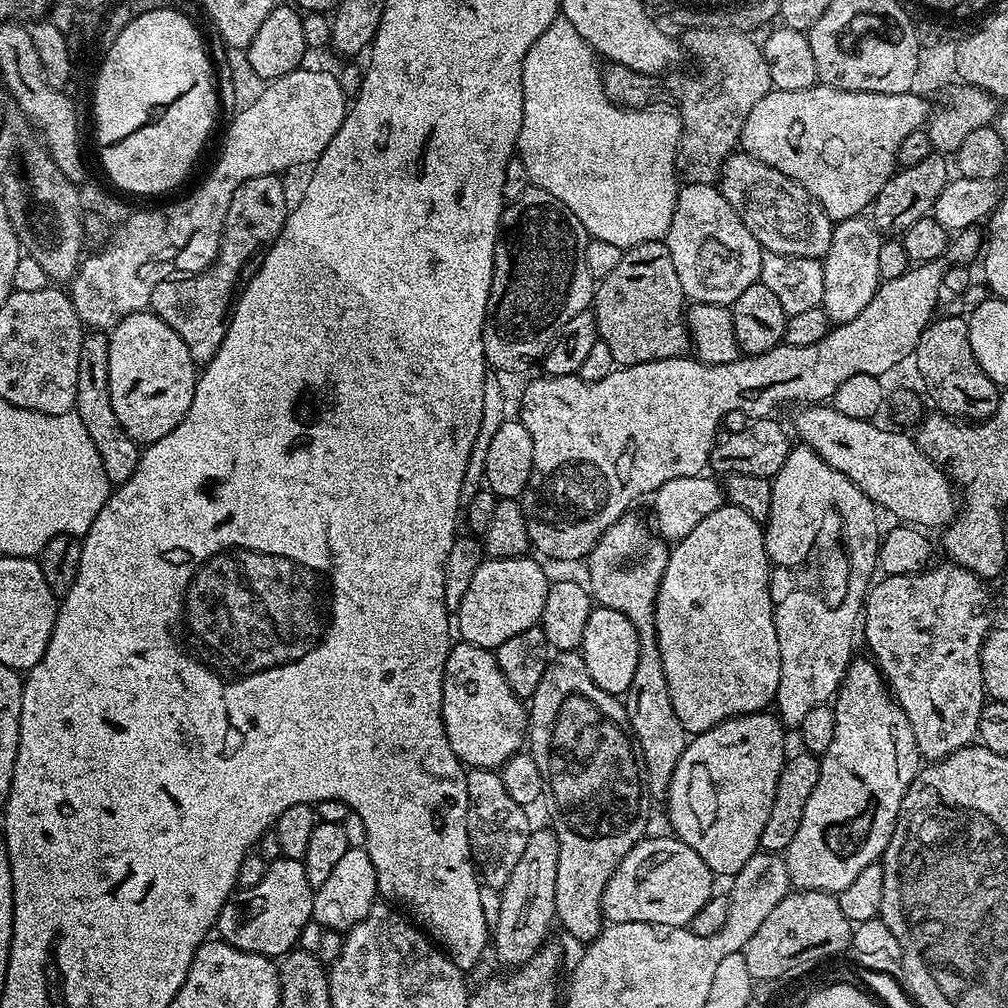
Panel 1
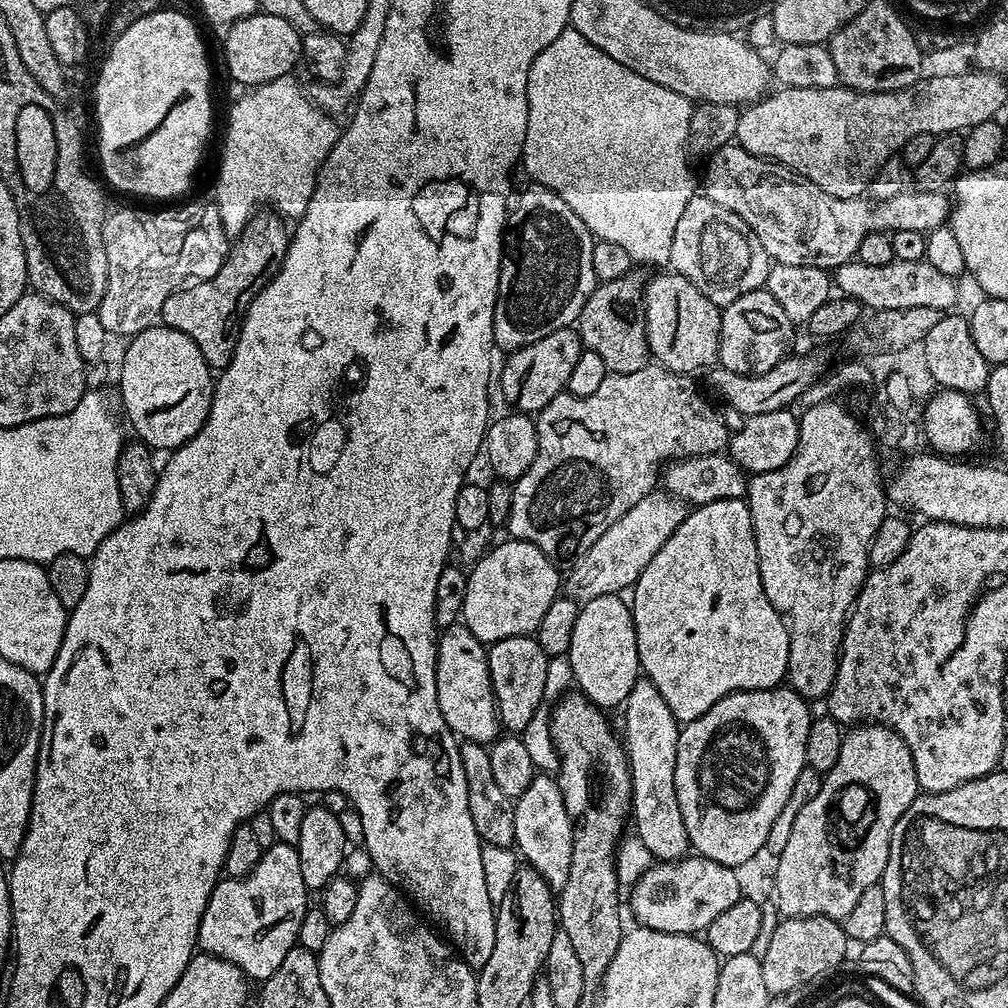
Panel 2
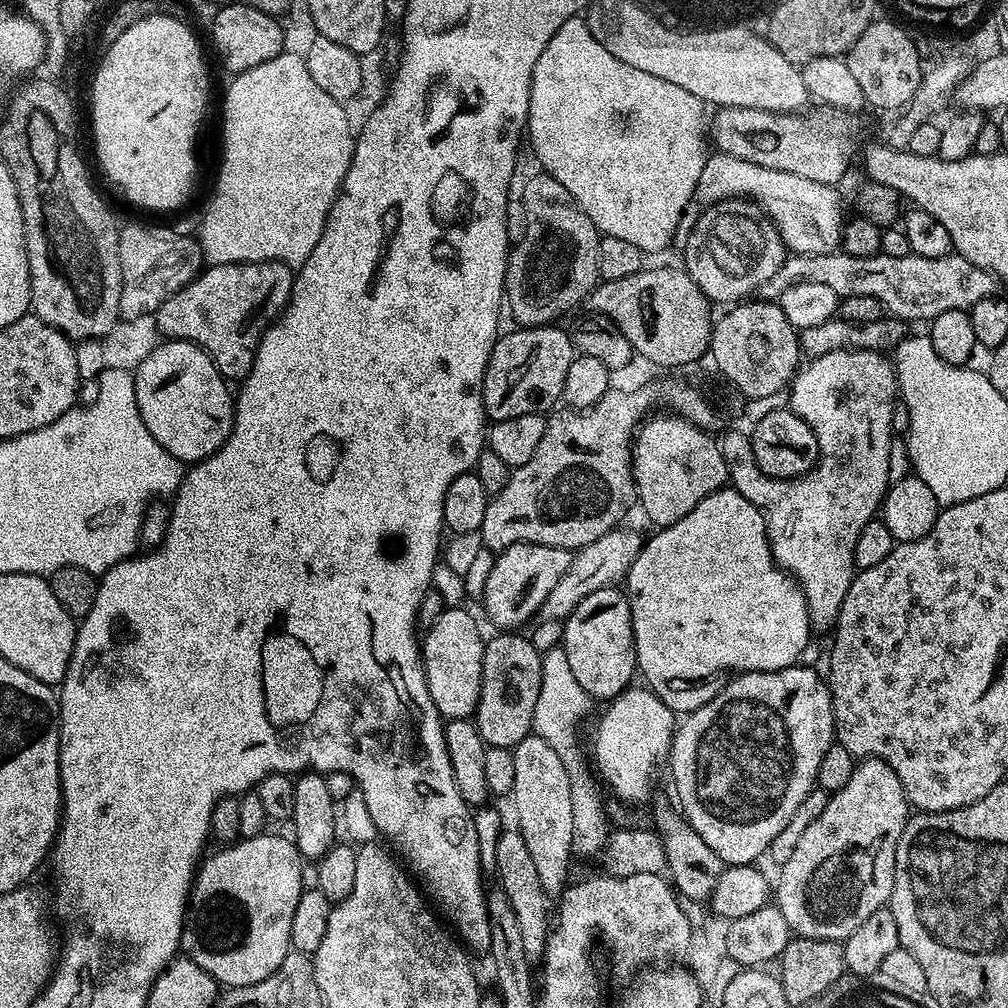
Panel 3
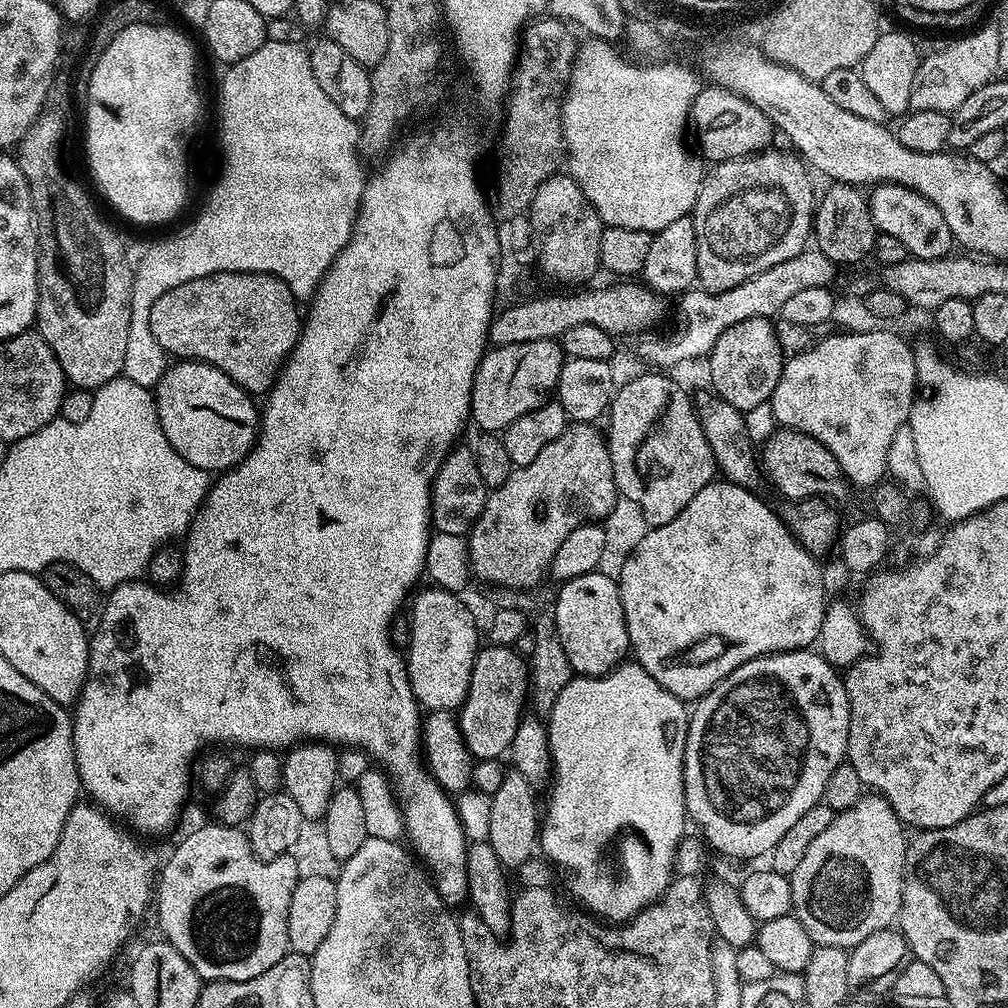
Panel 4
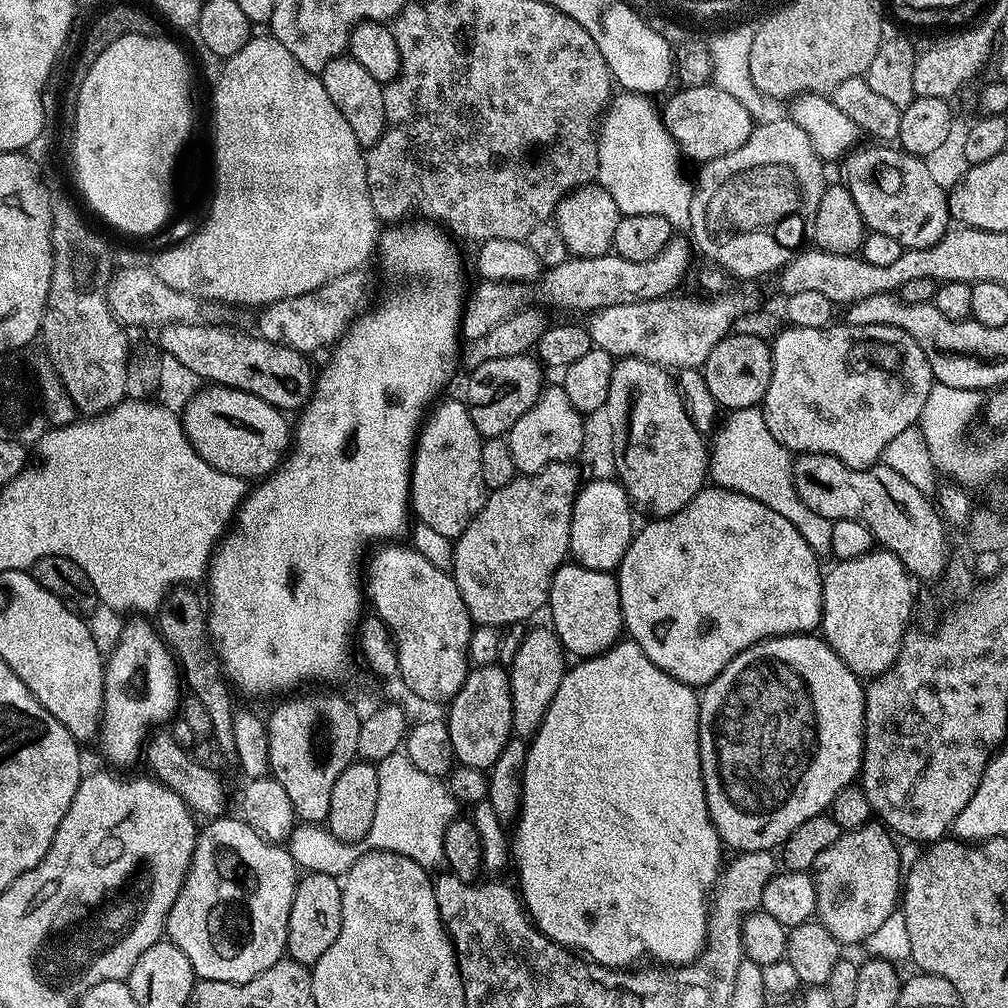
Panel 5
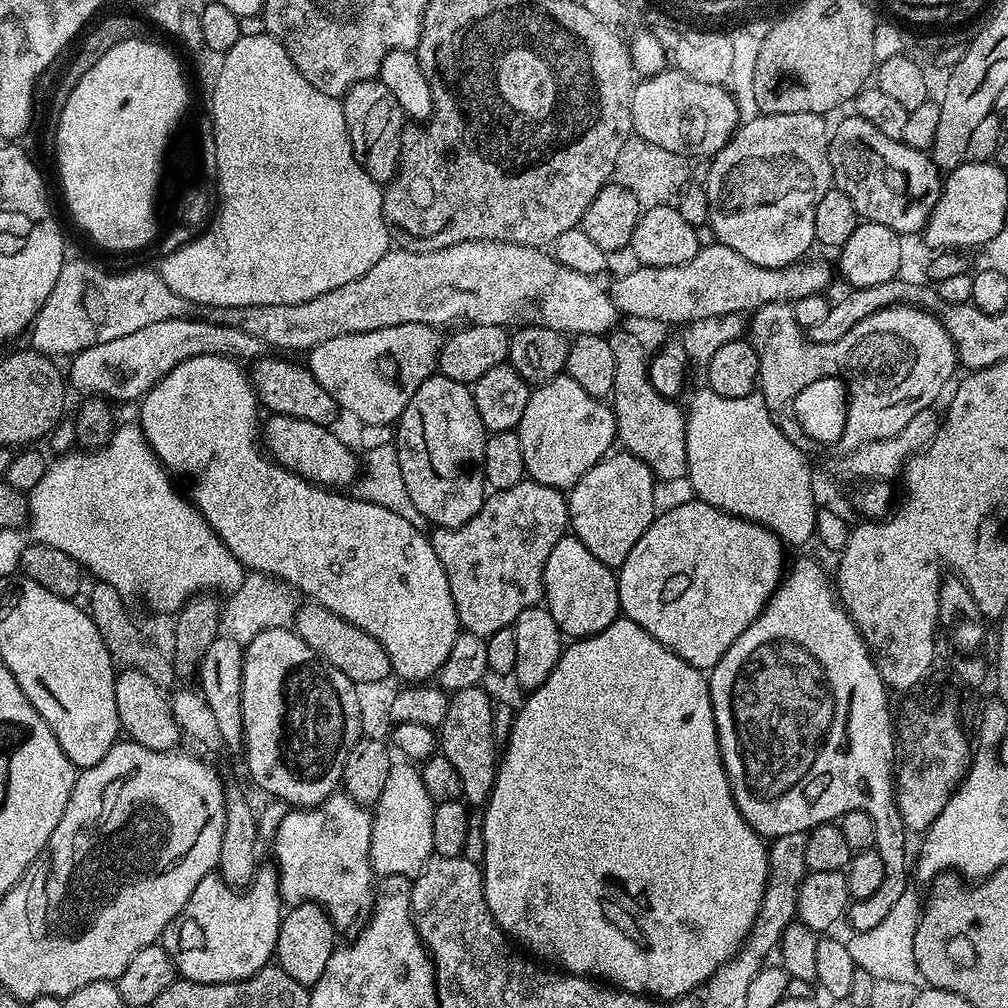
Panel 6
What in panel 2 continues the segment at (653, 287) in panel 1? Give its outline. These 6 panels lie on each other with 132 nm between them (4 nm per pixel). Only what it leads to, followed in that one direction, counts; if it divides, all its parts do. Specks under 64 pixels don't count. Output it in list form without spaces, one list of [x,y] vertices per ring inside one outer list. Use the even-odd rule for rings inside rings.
[[[627,272],[622,278],[614,278],[614,282],[597,283],[590,298],[586,298],[586,306],[582,306],[580,317],[574,325],[580,334],[581,345],[587,351],[598,354],[598,358],[606,362],[609,373],[634,374],[634,370],[642,370],[650,364],[642,311],[642,293],[646,280],[638,272]]]

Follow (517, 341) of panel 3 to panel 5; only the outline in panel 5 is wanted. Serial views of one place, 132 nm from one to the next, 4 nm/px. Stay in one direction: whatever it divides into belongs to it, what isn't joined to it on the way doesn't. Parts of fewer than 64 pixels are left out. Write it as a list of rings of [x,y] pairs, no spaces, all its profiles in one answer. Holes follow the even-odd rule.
[[[528,354],[494,358],[494,362],[484,362],[482,366],[471,369],[466,403],[470,418],[481,437],[500,438],[512,429],[514,422],[518,422],[518,418],[522,418],[522,414],[526,414],[526,410],[530,410],[530,406],[534,406],[539,398],[546,384],[543,374],[539,359]]]

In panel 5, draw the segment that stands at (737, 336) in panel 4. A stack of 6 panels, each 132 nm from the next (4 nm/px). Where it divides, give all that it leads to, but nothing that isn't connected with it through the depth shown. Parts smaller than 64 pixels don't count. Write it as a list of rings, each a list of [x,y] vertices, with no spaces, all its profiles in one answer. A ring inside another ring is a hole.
[[[729,334],[710,350],[702,369],[704,384],[724,410],[754,408],[763,401],[772,377],[772,350],[769,341],[750,334]]]

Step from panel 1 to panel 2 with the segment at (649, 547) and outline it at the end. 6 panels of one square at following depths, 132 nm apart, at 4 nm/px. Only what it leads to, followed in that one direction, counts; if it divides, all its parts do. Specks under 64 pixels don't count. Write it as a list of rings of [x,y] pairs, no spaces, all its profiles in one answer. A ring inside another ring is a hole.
[[[641,678],[634,682],[634,690],[630,690],[630,694],[624,700],[622,705],[622,713],[624,712],[624,732],[622,728],[622,736],[626,741],[626,751],[628,754],[628,765],[630,766],[630,774],[632,775],[632,815],[631,823],[636,823],[634,828],[635,835],[640,836],[642,842],[646,844],[650,854],[657,861],[666,860],[683,860],[689,855],[690,845],[688,843],[688,835],[686,834],[686,822],[682,822],[682,810],[678,806],[678,790],[674,786],[674,770],[676,769],[676,759],[678,758],[678,738],[680,737],[681,725],[678,723],[675,714],[670,710],[670,706],[666,706],[666,698],[662,698],[662,694],[658,694],[658,686],[654,686],[654,682],[650,682],[646,678]]]

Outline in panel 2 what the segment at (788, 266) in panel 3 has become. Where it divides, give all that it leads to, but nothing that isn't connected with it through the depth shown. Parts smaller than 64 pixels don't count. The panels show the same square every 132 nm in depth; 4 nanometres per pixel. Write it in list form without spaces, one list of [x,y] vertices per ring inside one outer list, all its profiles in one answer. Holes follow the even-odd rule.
[[[894,259],[886,266],[866,266],[859,262],[849,262],[835,269],[834,284],[837,289],[841,288],[839,291],[845,297],[856,300],[868,310],[905,310],[906,307],[914,306],[952,310],[956,304],[957,281],[934,270],[934,266],[930,266],[927,259],[918,262]]]

